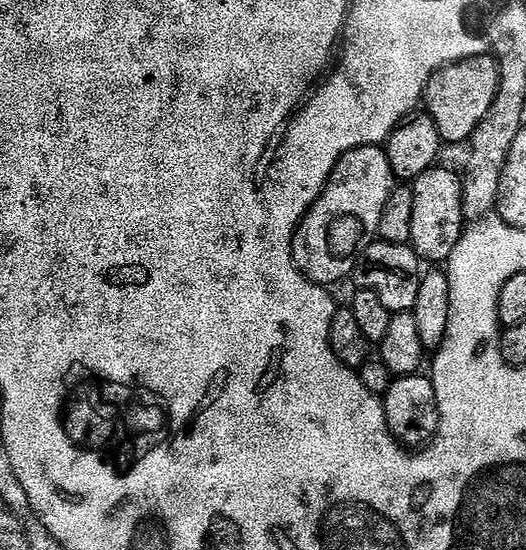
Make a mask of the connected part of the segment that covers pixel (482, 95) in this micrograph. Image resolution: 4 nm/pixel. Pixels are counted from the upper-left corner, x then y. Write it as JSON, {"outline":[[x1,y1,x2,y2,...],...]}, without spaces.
{"outline":[[492,55,472,56,439,69,425,87,423,97,424,111,435,122,442,141,446,145,464,145,473,131,487,118,487,110,491,110,491,102,495,102,495,94,499,90,499,66]]}

